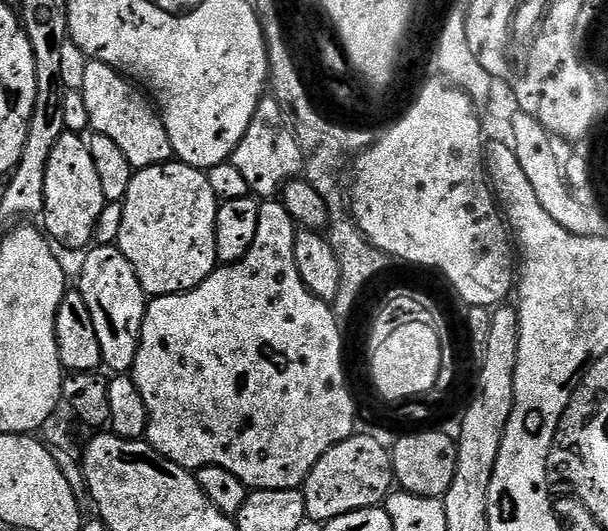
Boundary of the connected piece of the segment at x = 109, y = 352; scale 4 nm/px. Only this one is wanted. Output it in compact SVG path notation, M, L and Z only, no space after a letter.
M115 244L96 246L91 246L86 251L86 260L76 291L89 309L92 331L99 343L101 364L108 367L113 374L124 375L134 368L148 294L133 265L128 263L128 259Z

